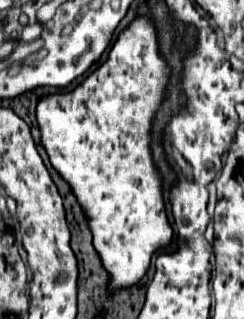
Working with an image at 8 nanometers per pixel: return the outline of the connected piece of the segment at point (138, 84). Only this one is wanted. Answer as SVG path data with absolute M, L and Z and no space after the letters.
M138 16L118 34L106 62L88 74L80 86L70 92L42 96L36 106L40 142L48 152L50 164L70 184L78 204L84 210L94 248L102 260L102 266L110 274L110 294L136 284L148 272L152 254L158 248L170 246L174 236L162 196L164 180L152 160L150 150L152 124L166 96L170 74L172 68L160 54L158 28L154 20L148 16Z

